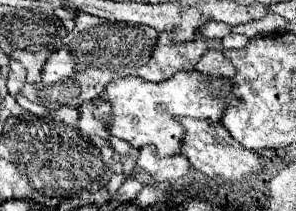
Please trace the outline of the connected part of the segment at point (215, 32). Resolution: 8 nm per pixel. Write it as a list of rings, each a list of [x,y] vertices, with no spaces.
[[[208,23],[208,25],[204,25],[200,31],[202,31],[204,39],[222,39],[222,37],[226,37],[232,29],[230,29],[230,25],[224,25],[224,23]]]

